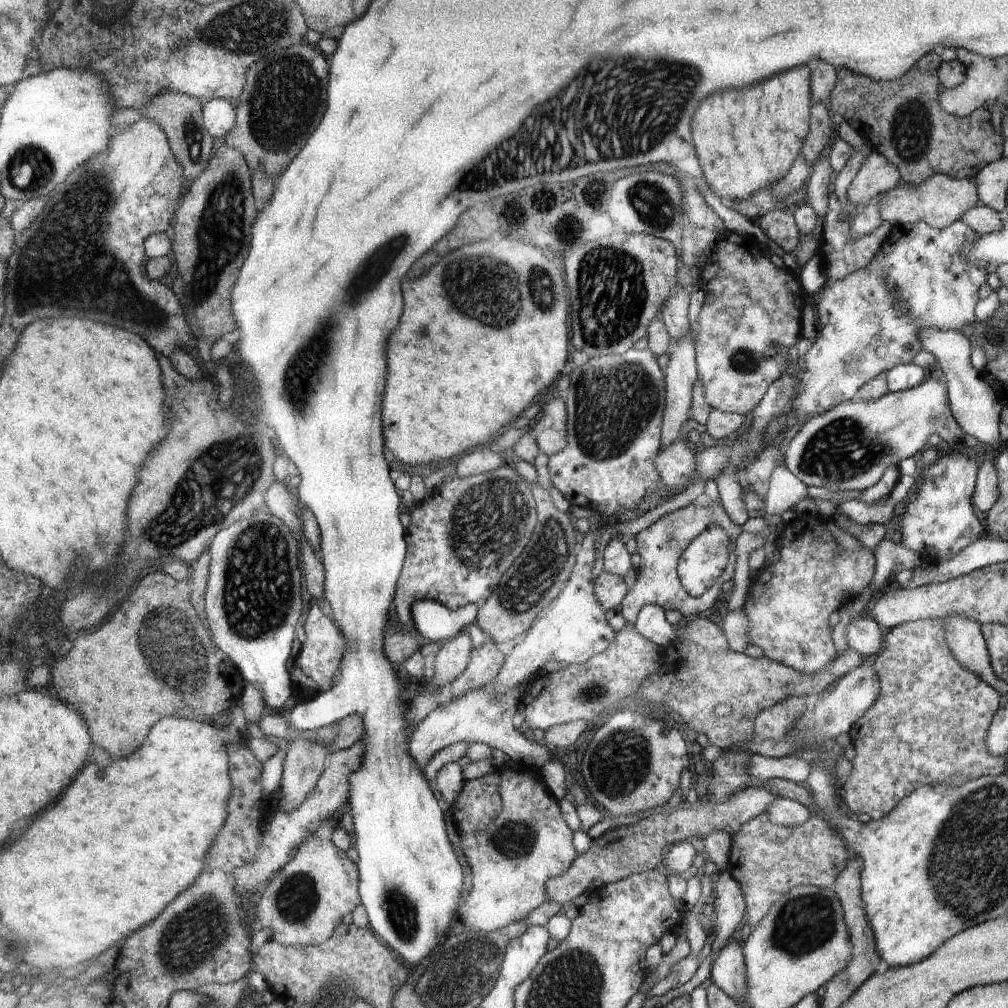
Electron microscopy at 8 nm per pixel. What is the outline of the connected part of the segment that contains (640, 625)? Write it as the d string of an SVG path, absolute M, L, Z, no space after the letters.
M647 604L639 613L636 628L647 640L659 647L669 648L677 640L677 632L672 624L667 622L667 616L661 606Z

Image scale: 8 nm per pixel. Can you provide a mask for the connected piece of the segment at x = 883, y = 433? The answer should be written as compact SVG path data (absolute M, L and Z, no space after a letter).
M927 377L913 388L887 392L871 402L844 400L821 416L811 418L789 440L783 451L783 463L806 487L857 492L877 484L887 466L897 466L903 458L922 452L930 445L928 438L932 435L960 449L981 448L981 459L992 459L996 452L955 424L942 381Z

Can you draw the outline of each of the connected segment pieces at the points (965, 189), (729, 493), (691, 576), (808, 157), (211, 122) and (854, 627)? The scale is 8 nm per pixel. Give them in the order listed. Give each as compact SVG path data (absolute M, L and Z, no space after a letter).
M931 174L927 180L923 180L918 185L897 185L889 192L878 194L876 203L879 208L879 216L882 221L889 224L905 224L915 221L921 221L927 226L941 229L953 224L955 221L961 221L961 216L979 204L976 186L973 179L952 179L942 174Z
M723 470L723 474L716 476L715 483L721 502L727 517L736 525L743 525L748 519L743 500L741 500L741 487L736 481L735 470Z
M713 524L690 544L681 560L679 573L690 596L701 596L721 576L727 566L727 542L725 530Z
M811 101L808 114L809 132L807 132L805 140L803 140L800 153L803 160L807 162L807 166L811 166L821 156L823 146L829 140L833 123L830 120L831 113L826 103Z
M221 98L204 100L202 103L207 130L217 140L224 141L237 124L236 108L227 99Z
M869 616L853 617L847 624L845 640L848 648L855 650L862 658L883 650L883 640L877 623Z

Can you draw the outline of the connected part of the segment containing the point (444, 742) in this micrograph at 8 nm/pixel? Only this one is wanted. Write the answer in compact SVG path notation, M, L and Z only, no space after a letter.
M492 686L485 688L485 690L473 690L473 692L469 692L465 698L453 700L453 702L447 704L447 706L441 706L439 704L434 711L431 711L421 722L419 722L416 729L412 732L409 752L411 752L411 756L415 757L417 764L419 764L419 768L422 768L424 773L425 768L429 766L429 762L435 758L435 754L440 750L459 742L489 744L489 746L498 748L501 752L506 753L513 762L516 761L527 768L538 771L541 771L542 766L545 766L545 764L553 760L552 747L548 744L539 745L534 741L527 740L523 733L519 732L519 730L515 728L515 725L513 725L515 714L517 714L517 710L519 710L518 706L523 699L523 693L526 687L519 686L519 688L513 688L513 690L509 690L509 692L503 694L503 696L493 696L491 689Z

